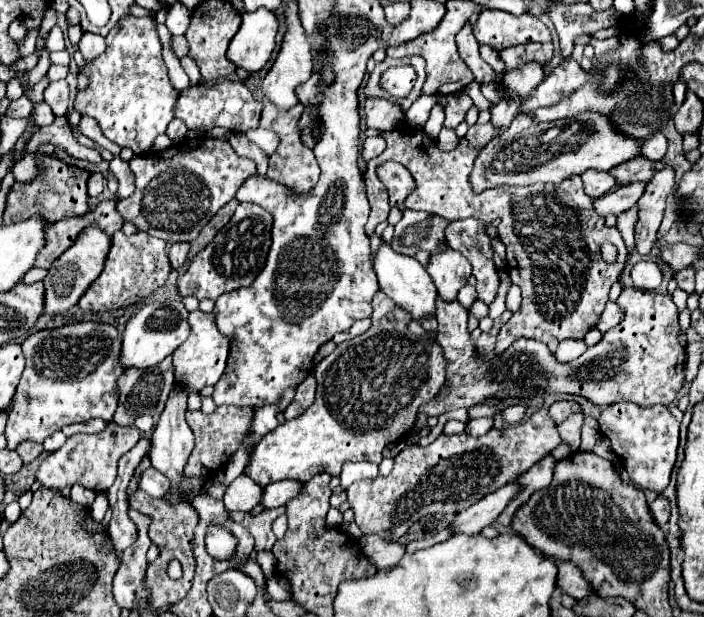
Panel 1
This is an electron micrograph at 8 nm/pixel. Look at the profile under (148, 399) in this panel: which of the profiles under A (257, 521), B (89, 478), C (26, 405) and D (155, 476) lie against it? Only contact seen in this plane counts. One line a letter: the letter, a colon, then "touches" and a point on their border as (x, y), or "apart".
A: apart
B: touches (121, 425)
C: touches (116, 395)
D: apart

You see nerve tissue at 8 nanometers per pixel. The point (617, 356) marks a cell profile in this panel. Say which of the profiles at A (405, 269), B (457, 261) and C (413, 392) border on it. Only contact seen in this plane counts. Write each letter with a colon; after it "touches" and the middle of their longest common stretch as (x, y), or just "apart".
A: touches (435, 306)
B: touches (446, 301)
C: touches (439, 389)

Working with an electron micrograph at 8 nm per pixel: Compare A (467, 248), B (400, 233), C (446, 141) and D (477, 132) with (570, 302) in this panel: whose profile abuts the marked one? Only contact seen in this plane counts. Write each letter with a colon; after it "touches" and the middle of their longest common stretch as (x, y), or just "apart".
A: touches (465, 218)
B: touches (428, 214)
C: touches (450, 150)
D: touches (469, 145)

